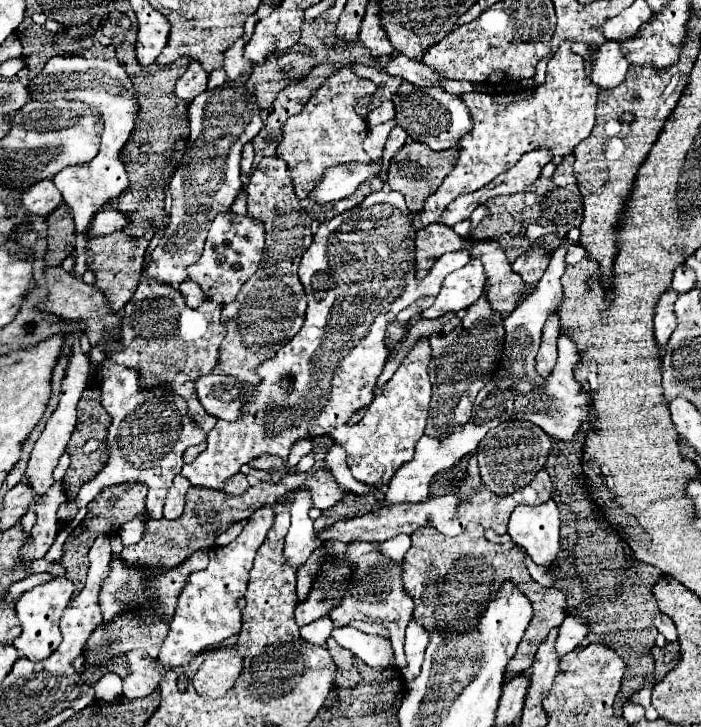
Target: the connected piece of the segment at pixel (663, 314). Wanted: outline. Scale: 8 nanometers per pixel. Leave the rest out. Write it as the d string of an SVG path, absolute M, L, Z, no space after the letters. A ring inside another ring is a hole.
M668 287L656 305L654 333L656 333L656 341L660 347L668 343L672 331L676 329L676 315L674 315L674 301L676 299L678 299L678 293L672 287Z

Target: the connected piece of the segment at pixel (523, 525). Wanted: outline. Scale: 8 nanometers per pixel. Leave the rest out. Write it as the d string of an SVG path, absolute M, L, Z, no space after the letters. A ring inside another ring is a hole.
M550 499L538 507L518 505L508 523L508 535L512 541L526 549L536 565L550 565L558 555L558 531L560 517L558 507Z

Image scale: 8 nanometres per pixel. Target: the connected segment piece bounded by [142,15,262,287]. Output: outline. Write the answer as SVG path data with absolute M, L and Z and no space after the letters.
M254 15L246 19L242 39L238 39L226 51L226 59L224 59L226 71L214 69L208 81L208 87L214 87L214 89L200 93L190 103L188 145L176 173L172 175L168 183L168 191L172 195L170 225L166 227L164 235L156 239L156 247L150 253L150 263L144 267L142 277L152 277L172 287L178 287L182 281L186 281L188 279L186 267L190 267L202 255L204 241L208 235L208 225L214 221L218 213L228 213L238 193L244 189L242 179L240 179L240 153L244 147L242 173L248 175L252 169L252 159L254 159L254 149L252 149L252 143L248 141L252 141L262 129L262 119L260 119L260 109L256 105L256 95L250 93L244 87L244 79L238 79L238 77L252 73L252 63L244 57L244 45L250 41L256 23L258 19Z

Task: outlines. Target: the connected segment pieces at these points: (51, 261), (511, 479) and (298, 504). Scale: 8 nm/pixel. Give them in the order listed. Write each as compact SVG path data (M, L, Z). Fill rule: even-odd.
M62 203L54 213L48 215L50 225L50 249L46 253L48 265L60 265L76 247L76 229L70 207Z
M506 421L498 427L490 429L488 435L482 439L482 445L478 445L478 469L484 485L498 493L498 495L510 495L518 491L520 487L528 485L540 469L544 469L544 463L552 449L552 437L548 437L540 427L536 427L530 421Z
M297 489L294 492L293 502L290 507L291 525L288 535L286 535L286 559L290 565L300 567L304 561L312 555L316 547L322 543L316 539L312 531L312 519L309 511L313 507L312 496L307 489Z

